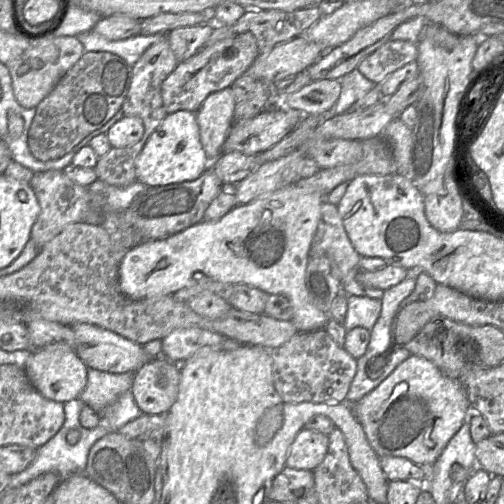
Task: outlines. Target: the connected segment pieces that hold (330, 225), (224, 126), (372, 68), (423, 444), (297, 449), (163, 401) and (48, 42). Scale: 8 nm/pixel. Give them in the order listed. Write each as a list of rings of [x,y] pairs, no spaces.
[[[326,199],[321,204],[321,216],[309,250],[309,259],[310,257],[320,256],[327,256],[333,259],[339,268],[341,273],[342,293],[381,300],[384,290],[368,287],[357,281],[361,256],[356,252],[346,234],[337,205],[331,204]]]
[[[230,87],[210,94],[195,112],[206,156],[215,160],[222,152],[234,123],[235,99]]]
[[[388,40],[365,57],[357,70],[375,85],[380,85],[390,74],[406,64],[416,62],[417,44],[403,40]]]
[[[417,355],[403,361],[378,387],[357,401],[353,411],[379,457],[403,457],[421,467],[431,467],[436,462],[469,415],[474,413],[463,383],[448,377],[434,363]]]
[[[303,428],[291,445],[286,466],[313,471],[324,460],[328,445],[329,437],[326,434]]]
[[[159,356],[133,373],[132,395],[146,415],[164,415],[177,399],[180,364]]]
[[[49,36],[30,41],[29,47],[6,65],[17,102],[25,108],[36,108],[84,52],[77,36]]]

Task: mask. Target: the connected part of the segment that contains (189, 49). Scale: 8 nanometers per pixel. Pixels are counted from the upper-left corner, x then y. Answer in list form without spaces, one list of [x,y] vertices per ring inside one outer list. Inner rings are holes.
[[[204,23],[168,32],[167,39],[178,63],[190,58],[204,47],[212,31],[213,23]]]

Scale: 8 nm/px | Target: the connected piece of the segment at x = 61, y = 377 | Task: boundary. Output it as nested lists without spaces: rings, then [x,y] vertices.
[[[52,343],[31,350],[23,367],[29,382],[42,396],[62,404],[79,398],[87,384],[87,368],[74,349],[64,343]]]

